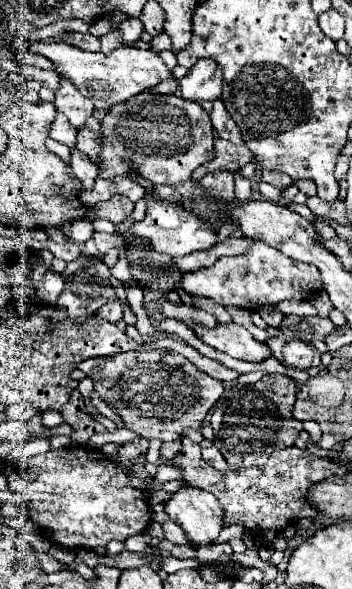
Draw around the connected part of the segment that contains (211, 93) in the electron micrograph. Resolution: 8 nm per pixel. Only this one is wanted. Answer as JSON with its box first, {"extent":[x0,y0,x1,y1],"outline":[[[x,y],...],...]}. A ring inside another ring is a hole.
{"extent":[180,58,222,100],"outline":[[[200,58],[180,80],[180,94],[186,100],[214,100],[222,94],[222,70],[212,58]]]}

